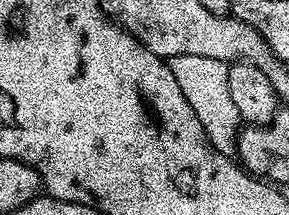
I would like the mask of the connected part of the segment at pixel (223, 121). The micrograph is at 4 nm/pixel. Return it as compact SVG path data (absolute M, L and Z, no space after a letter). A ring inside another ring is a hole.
M187 54L169 59L168 65L178 81L182 95L186 97L186 102L190 102L194 114L198 114L198 122L202 122L202 130L206 130L212 145L220 152L231 153L235 149L242 121L238 114L238 106L234 106L230 94L229 65L218 58L202 58L201 55Z

